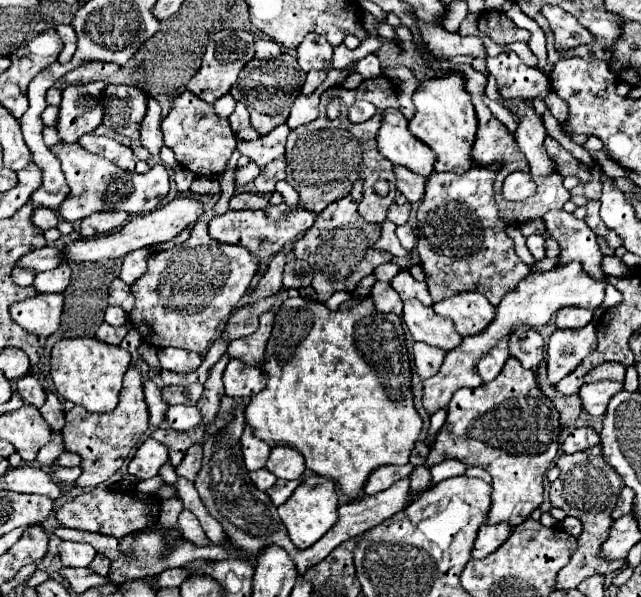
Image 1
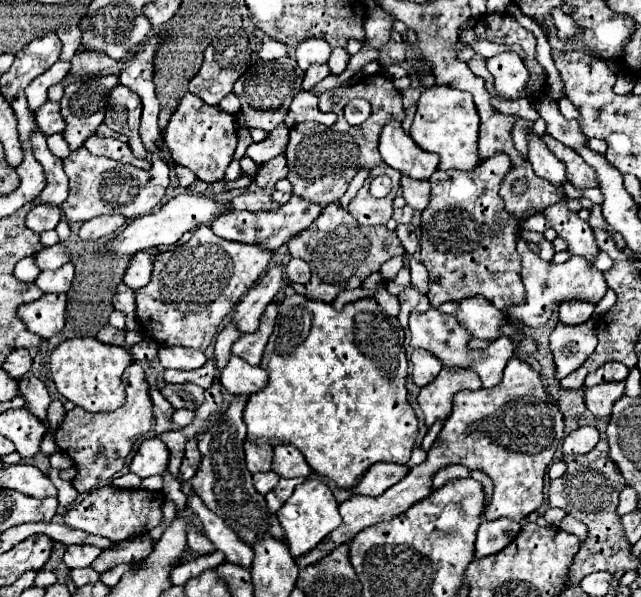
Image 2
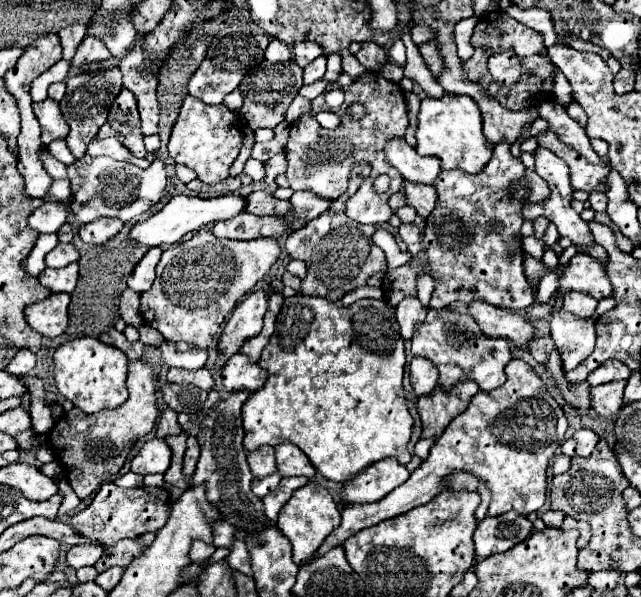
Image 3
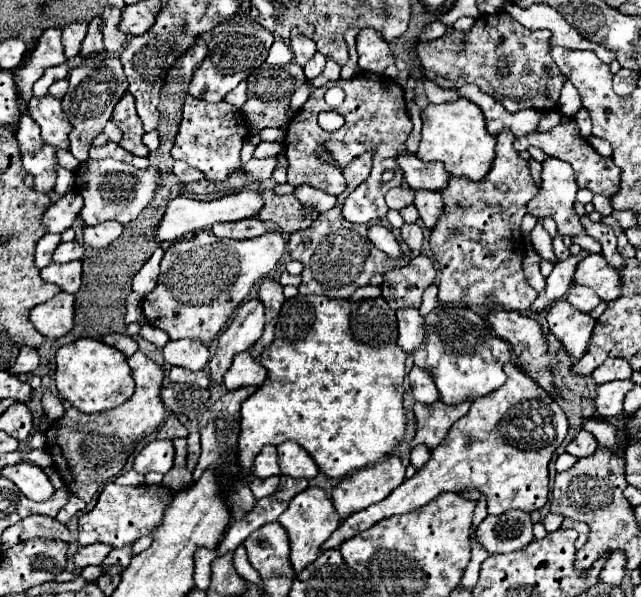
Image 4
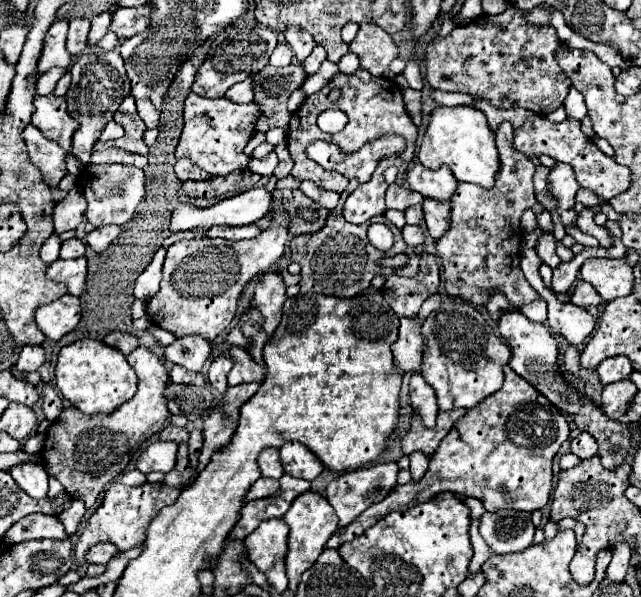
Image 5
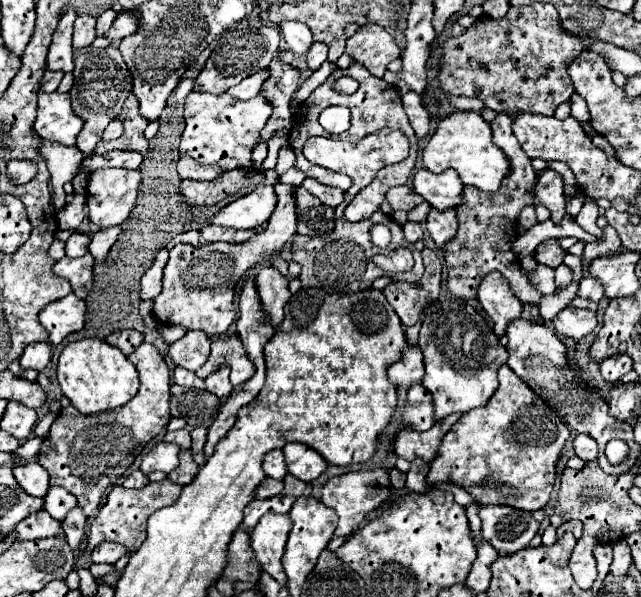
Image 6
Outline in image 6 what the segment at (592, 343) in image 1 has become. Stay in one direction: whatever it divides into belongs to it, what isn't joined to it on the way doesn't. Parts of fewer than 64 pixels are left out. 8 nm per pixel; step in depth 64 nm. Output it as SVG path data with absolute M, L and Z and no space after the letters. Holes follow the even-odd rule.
M566 306L552 320L552 326L556 328L558 334L564 334L564 336L574 338L574 340L580 340L586 334L590 334L592 328L596 328L596 324L598 324L596 312L580 310L580 308L574 308L574 306Z

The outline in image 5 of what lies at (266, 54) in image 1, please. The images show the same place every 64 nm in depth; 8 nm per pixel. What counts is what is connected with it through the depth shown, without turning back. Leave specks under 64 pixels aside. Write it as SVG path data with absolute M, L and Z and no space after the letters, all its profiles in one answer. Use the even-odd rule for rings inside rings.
M278 44L274 50L274 56L270 58L272 66L288 66L294 58L294 52L288 48L288 44Z

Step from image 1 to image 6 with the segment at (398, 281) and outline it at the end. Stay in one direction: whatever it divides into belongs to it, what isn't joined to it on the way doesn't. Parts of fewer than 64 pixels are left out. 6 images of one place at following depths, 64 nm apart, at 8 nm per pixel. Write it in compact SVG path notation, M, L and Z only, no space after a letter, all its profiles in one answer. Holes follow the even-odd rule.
M406 346L402 360L388 368L388 378L398 390L400 388L408 390L410 386L422 382L422 376L424 376L424 366L422 366L422 356L418 346L414 348Z

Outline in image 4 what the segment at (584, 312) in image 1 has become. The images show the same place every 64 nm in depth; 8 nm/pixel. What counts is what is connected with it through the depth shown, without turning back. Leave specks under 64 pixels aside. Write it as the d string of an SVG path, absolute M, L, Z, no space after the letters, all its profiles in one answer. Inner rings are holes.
M572 286L570 292L566 294L566 300L576 306L580 312L590 312L600 304L600 298L596 296L596 292L592 292L592 288L588 286Z

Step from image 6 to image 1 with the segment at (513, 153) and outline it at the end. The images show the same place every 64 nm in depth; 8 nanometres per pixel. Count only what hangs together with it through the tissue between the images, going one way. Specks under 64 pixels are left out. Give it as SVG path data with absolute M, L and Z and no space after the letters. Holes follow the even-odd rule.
M496 162L490 166L474 166L464 174L432 172L428 176L424 200L416 206L416 248L434 302L442 302L462 292L480 292L488 296L490 304L498 306L528 274L528 266L516 256L512 238L506 234L508 222L498 216L492 188L498 170L500 164Z

